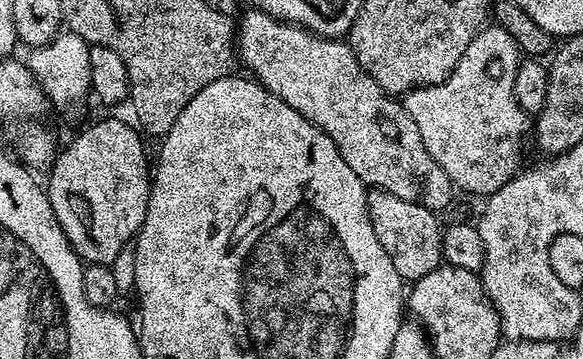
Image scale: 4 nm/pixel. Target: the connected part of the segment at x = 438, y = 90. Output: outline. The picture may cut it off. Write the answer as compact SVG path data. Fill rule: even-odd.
M496 26L482 27L476 38L467 46L463 58L459 58L459 66L442 84L432 84L426 88L413 88L404 93L403 103L407 114L419 126L419 135L423 137L423 146L427 146L427 154L443 166L443 174L451 178L458 189L474 192L480 198L488 198L497 192L518 172L522 171L521 147L525 144L525 135L530 135L530 117L515 102L515 70L523 59L515 38L507 34L507 30Z

